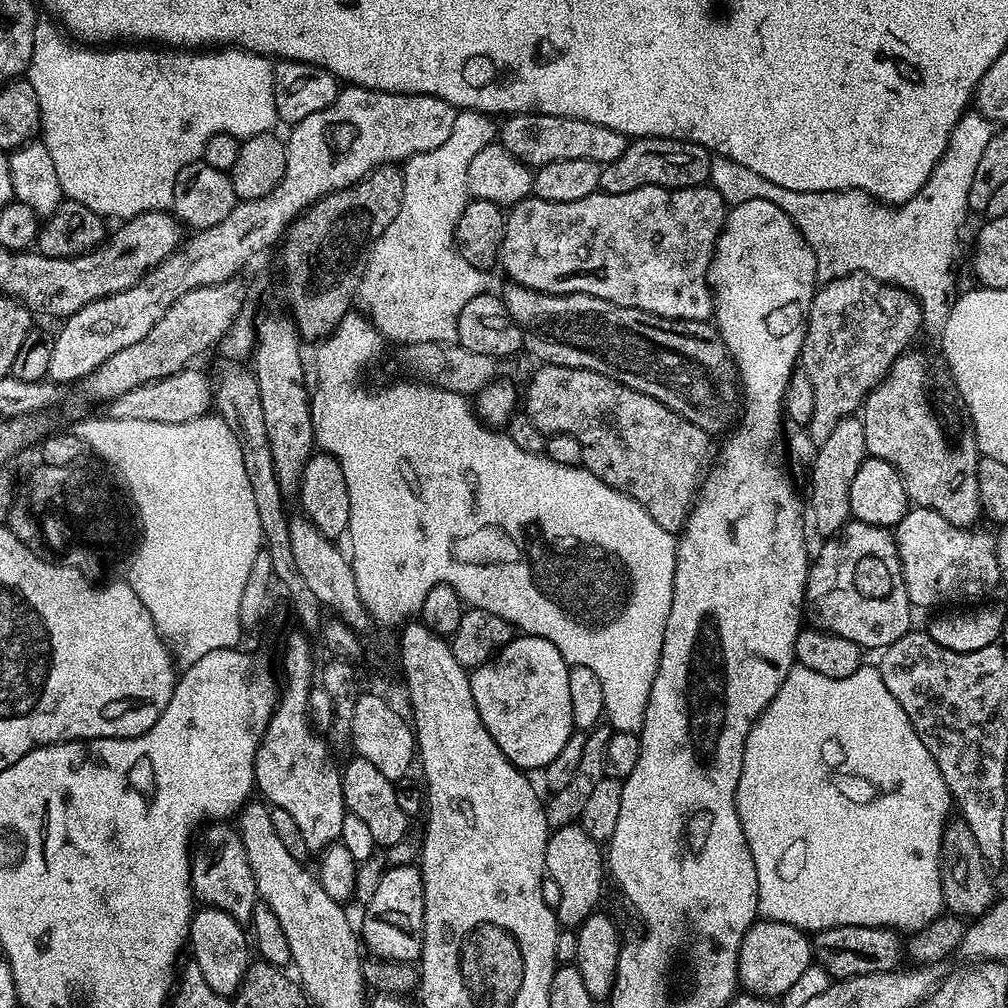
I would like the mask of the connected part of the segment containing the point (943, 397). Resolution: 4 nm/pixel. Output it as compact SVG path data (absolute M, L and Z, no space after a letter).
M905 351L904 355L892 363L892 368L885 374L883 380L872 389L872 393L864 399L862 405L862 419L864 421L864 429L866 430L866 446L868 447L868 456L877 460L885 460L895 466L900 471L900 477L904 483L904 489L908 495L909 501L913 505L929 508L938 514L942 514L942 518L946 518L946 522L950 522L959 528L971 529L976 519L981 519L982 509L980 507L980 495L978 494L978 462L980 460L980 448L976 445L976 432L972 428L972 419L961 401L959 392L956 391L956 385L953 384L951 375L947 367L932 364L932 360L924 352Z

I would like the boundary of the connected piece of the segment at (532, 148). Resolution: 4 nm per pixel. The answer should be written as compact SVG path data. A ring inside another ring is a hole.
M517 112L509 115L505 124L498 128L499 143L504 145L514 158L518 158L529 168L535 170L550 162L558 162L562 158L586 158L601 166L614 162L614 158L622 155L622 150L630 142L629 137L620 132L610 130L606 126L598 126L594 122L586 122L569 116L542 116L538 112Z

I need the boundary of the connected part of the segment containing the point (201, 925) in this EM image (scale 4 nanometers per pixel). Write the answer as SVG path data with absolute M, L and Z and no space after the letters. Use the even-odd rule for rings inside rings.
M204 906L192 917L188 940L190 952L192 948L191 959L198 966L198 970L202 970L206 986L210 986L210 990L214 990L219 996L231 997L235 994L244 981L250 963L250 940L246 935L245 925L222 910Z

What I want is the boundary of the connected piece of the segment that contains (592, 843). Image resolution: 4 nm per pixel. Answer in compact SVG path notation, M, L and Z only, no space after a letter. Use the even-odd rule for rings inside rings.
M579 823L567 824L555 829L549 835L544 866L547 875L556 883L560 891L560 905L555 905L554 911L557 921L565 929L575 929L582 921L597 911L600 895L606 884L606 856L601 845Z

